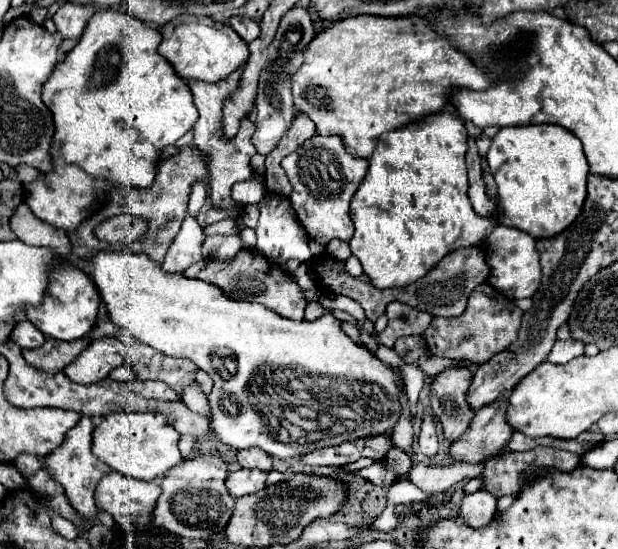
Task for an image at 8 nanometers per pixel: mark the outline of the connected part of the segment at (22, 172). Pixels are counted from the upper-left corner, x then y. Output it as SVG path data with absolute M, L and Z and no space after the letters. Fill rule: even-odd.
M28 165L16 167L16 173L18 173L18 179L20 179L22 183L30 183L30 181L34 181L34 179L40 177L40 171L38 171L38 169L32 169L32 167L28 167Z

